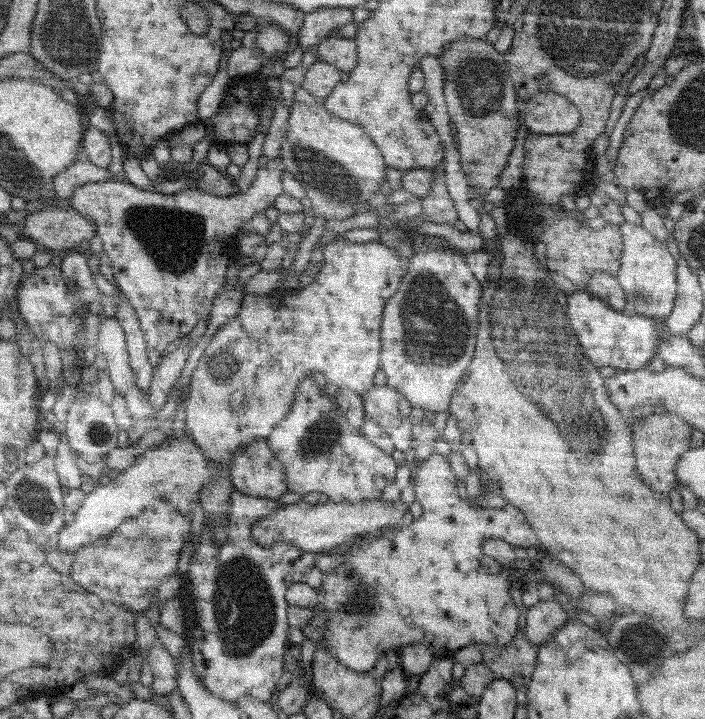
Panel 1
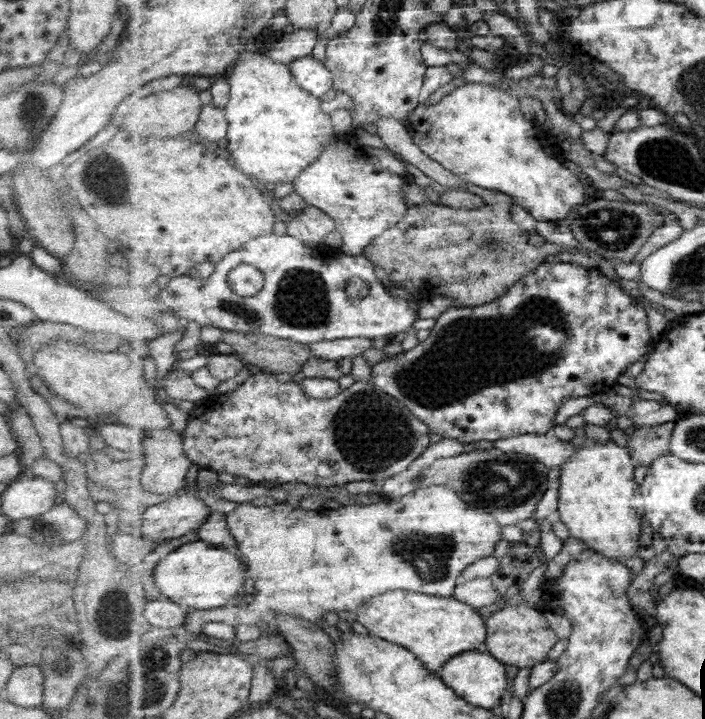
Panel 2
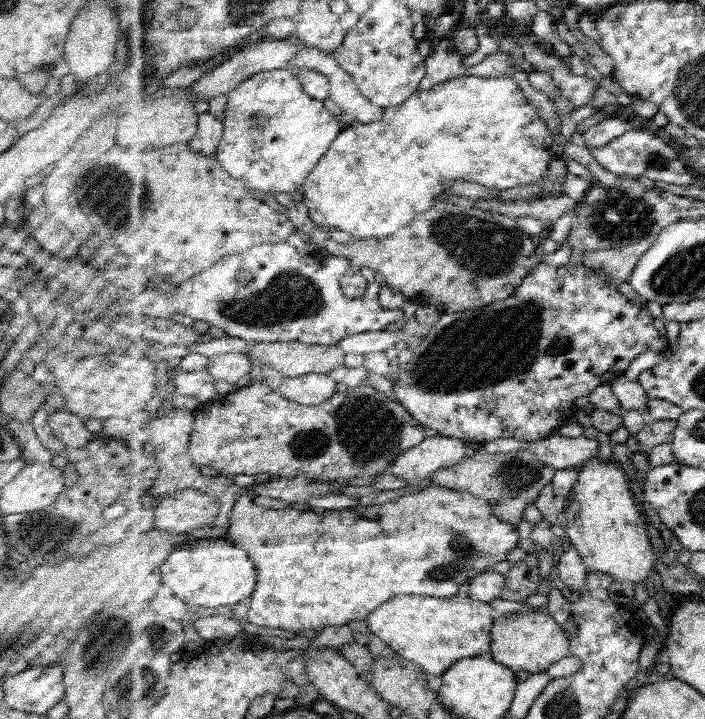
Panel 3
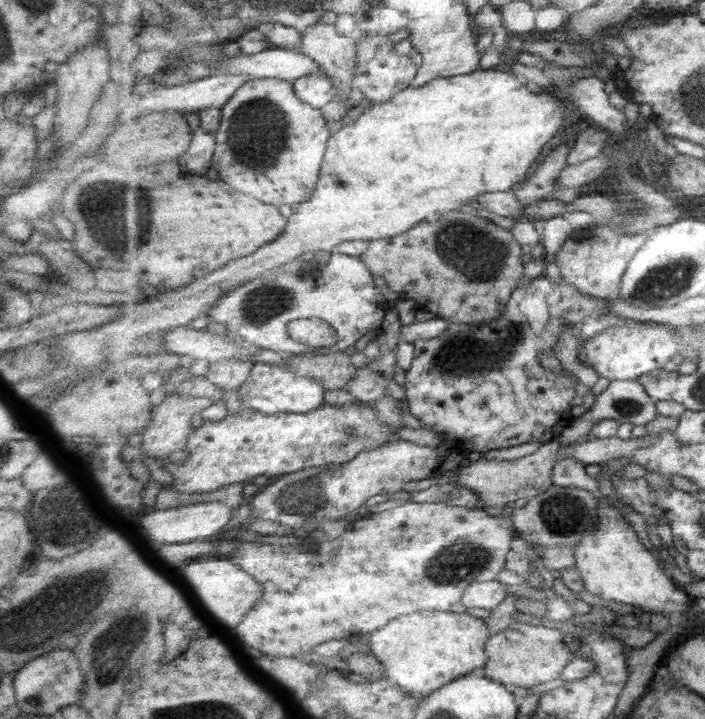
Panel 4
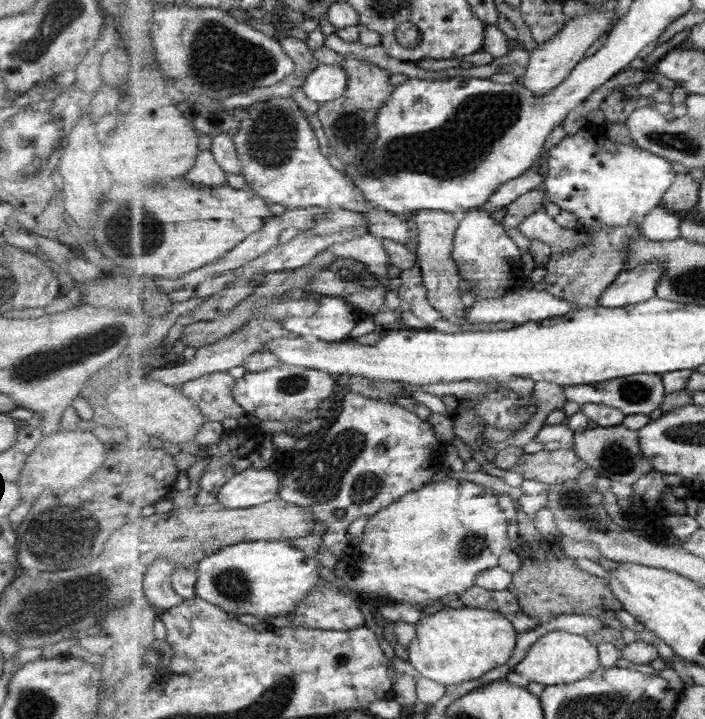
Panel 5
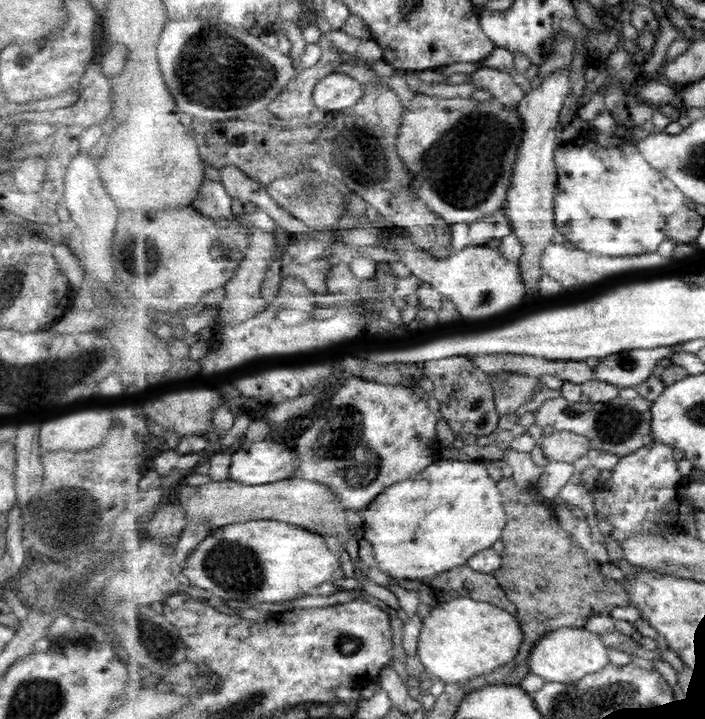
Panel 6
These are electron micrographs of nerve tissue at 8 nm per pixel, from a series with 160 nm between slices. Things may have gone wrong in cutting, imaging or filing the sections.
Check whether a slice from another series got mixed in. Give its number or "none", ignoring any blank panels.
1

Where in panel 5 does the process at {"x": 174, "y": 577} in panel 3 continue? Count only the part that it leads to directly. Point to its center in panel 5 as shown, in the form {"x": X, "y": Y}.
{"x": 263, "y": 579}

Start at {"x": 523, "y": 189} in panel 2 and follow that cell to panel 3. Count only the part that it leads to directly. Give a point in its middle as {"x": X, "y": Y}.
{"x": 379, "y": 176}

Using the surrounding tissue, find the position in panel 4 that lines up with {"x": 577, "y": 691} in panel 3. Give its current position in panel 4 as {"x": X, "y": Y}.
{"x": 567, "y": 700}

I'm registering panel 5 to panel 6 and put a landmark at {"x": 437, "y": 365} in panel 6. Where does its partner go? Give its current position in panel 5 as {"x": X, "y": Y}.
{"x": 444, "y": 391}

